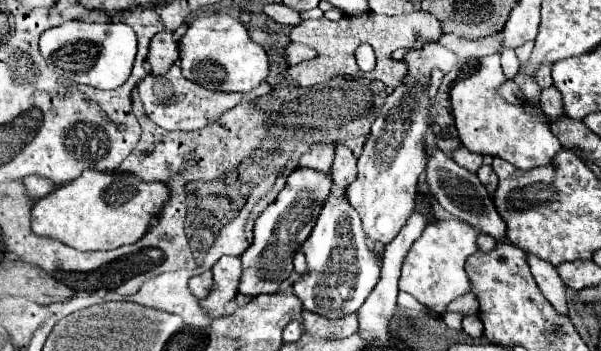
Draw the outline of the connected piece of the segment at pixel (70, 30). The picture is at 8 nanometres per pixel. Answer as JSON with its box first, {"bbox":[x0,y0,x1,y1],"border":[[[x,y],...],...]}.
{"bbox":[39,20,137,90],"border":[[[69,20],[61,26],[49,28],[41,34],[39,40],[41,56],[47,60],[47,66],[79,84],[89,84],[101,90],[113,90],[121,86],[133,68],[135,54],[137,54],[137,36],[131,26],[125,22],[81,22]]]}

